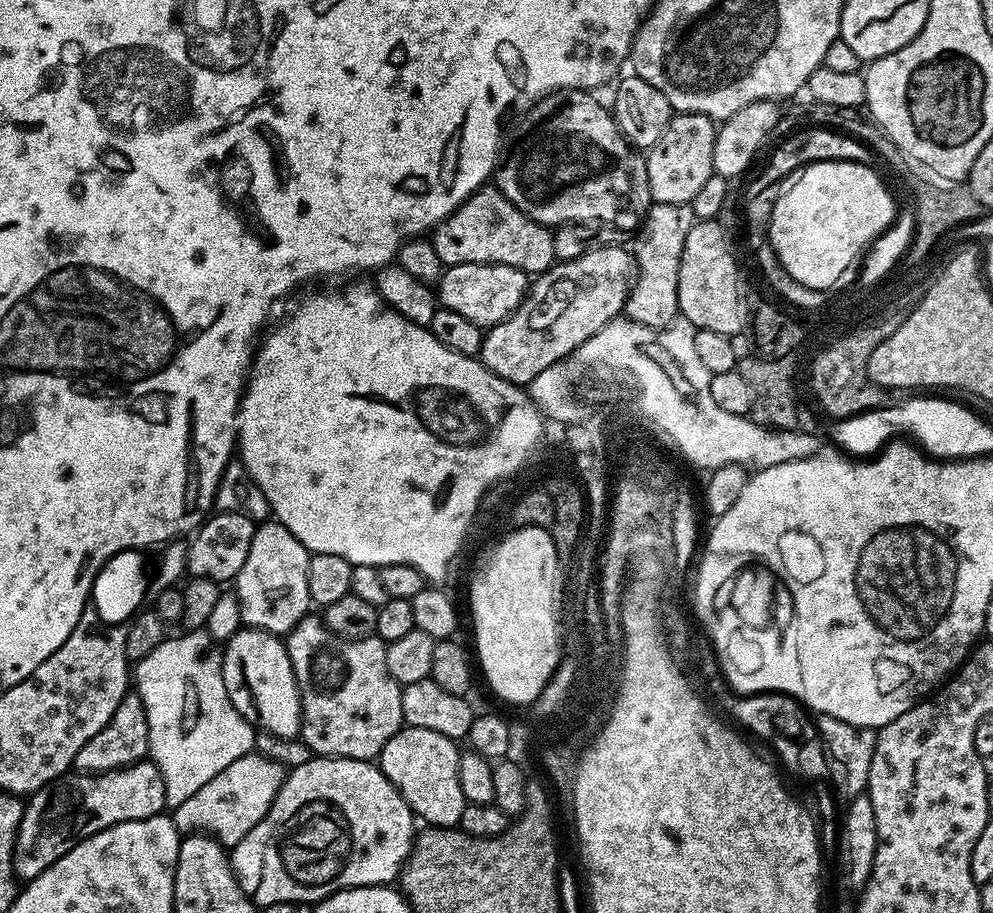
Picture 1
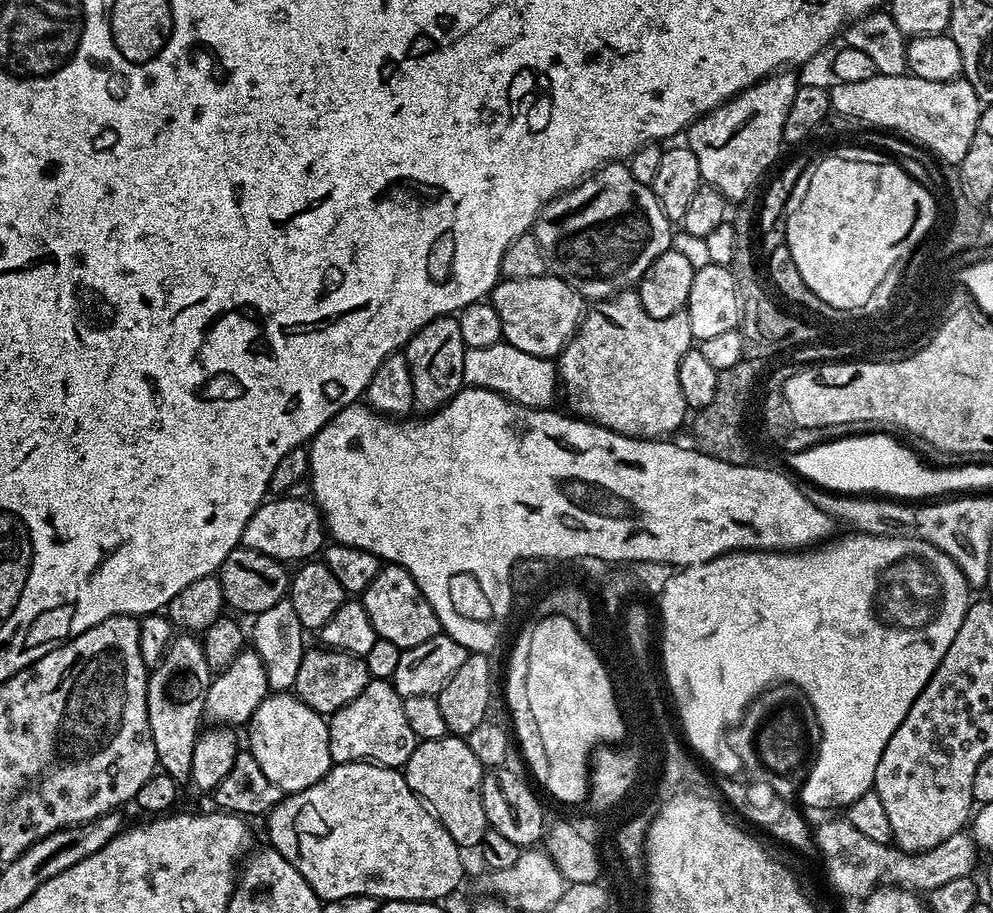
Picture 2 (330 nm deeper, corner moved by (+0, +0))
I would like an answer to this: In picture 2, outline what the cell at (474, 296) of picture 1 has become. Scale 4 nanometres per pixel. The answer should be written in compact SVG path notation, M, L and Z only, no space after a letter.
M551 274L538 278L501 279L492 288L490 302L502 321L503 343L543 360L559 357L586 311L585 297L575 292L566 281Z

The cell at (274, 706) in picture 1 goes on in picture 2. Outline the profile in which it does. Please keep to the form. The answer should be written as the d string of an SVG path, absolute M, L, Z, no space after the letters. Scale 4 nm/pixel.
M273 691L254 710L246 725L248 744L254 762L262 766L262 771L274 786L285 792L301 792L317 784L333 762L328 741L328 720L320 716L310 706L300 701L291 691Z

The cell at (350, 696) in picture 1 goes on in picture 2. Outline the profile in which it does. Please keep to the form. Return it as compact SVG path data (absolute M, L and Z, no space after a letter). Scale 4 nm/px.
M369 679L366 690L362 690L354 702L346 702L346 706L332 713L328 720L328 741L333 764L362 760L383 764L385 768L403 769L418 743L414 730L410 730L406 723L403 705L404 697L396 693L391 680Z

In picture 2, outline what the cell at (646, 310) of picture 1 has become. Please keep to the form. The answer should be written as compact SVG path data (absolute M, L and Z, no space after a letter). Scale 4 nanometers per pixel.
M629 290L619 292L611 300L602 300L593 303L585 311L584 319L576 327L576 333L573 334L567 346L560 351L558 357L558 380L562 385L562 396L568 399L567 411L575 414L577 417L589 419L593 424L601 424L603 428L620 432L624 436L638 436L641 438L671 437L673 435L671 432L676 432L683 426L684 415L689 415L690 412L686 398L682 398L682 386L678 386L678 362L682 362L682 354L686 354L688 349L693 347L693 344L690 318L687 311L670 314L670 318L666 318L665 320L650 318L650 314L646 314L646 310L640 304L639 291Z

